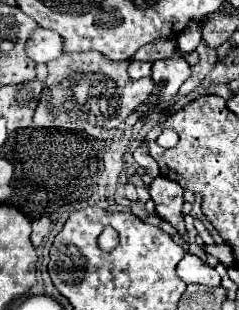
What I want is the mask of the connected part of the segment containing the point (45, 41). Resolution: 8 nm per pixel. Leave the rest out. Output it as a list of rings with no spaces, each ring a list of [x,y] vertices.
[[[37,28],[25,46],[33,62],[51,62],[63,54],[63,38],[47,28]]]

